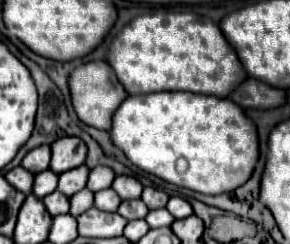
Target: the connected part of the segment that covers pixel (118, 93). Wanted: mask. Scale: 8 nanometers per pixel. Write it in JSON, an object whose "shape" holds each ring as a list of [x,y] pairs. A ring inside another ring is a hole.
{"shape":[[[91,61],[87,65],[77,67],[71,73],[69,87],[71,87],[73,107],[75,107],[77,115],[79,115],[79,119],[85,125],[91,125],[91,127],[97,127],[97,129],[105,129],[105,131],[111,129],[111,119],[115,115],[115,109],[129,97],[129,93],[119,83],[113,67],[107,65],[107,61]],[[113,81],[115,81],[115,87],[113,87]]]}

